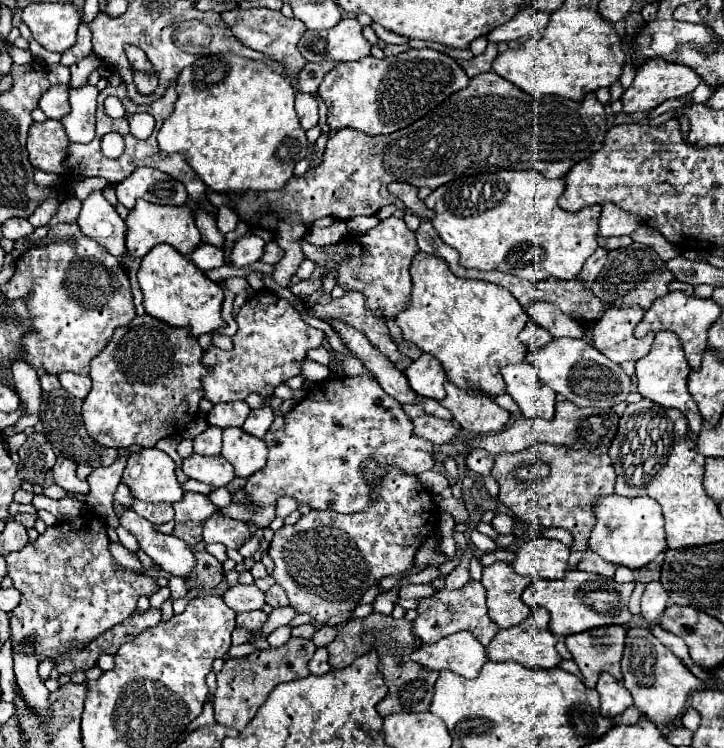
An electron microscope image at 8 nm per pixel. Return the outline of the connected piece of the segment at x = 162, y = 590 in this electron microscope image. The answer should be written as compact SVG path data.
M168 586L166 587L159 587L158 590L154 592L154 594L150 597L150 604L152 607L155 607L157 609L160 609L162 604L170 599L171 597L171 592Z

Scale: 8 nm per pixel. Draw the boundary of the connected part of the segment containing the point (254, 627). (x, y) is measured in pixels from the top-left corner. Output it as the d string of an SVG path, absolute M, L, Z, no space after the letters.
M248 611L248 613L238 613L236 617L236 627L244 627L250 631L258 631L264 621L266 621L266 613L264 611Z

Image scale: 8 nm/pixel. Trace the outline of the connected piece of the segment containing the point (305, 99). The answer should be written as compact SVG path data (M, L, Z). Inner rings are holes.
M296 93L296 113L304 131L318 125L318 103L310 93Z

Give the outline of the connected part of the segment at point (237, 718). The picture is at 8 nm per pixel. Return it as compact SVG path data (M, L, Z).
M292 637L286 645L278 649L256 651L244 659L226 659L224 669L218 673L218 681L216 681L218 687L212 697L216 723L242 731L250 723L250 719L256 715L256 711L262 707L262 703L268 699L270 691L276 685L310 675L308 661L312 659L314 651L316 651L316 645L310 639Z

